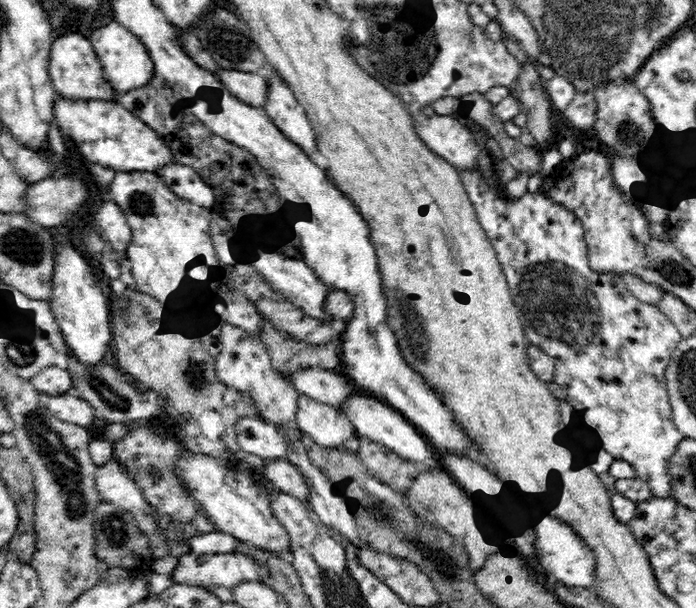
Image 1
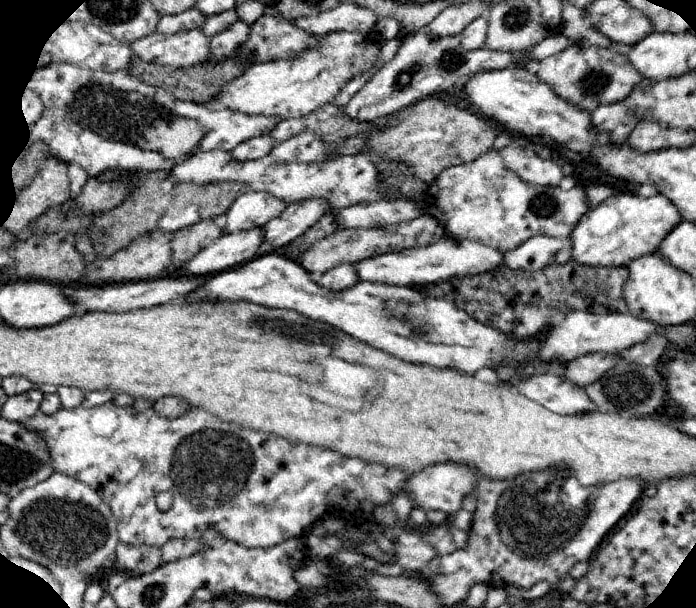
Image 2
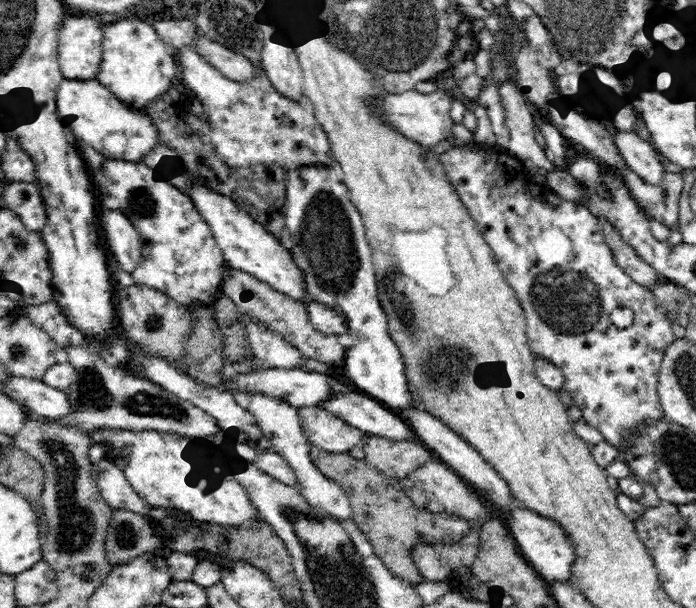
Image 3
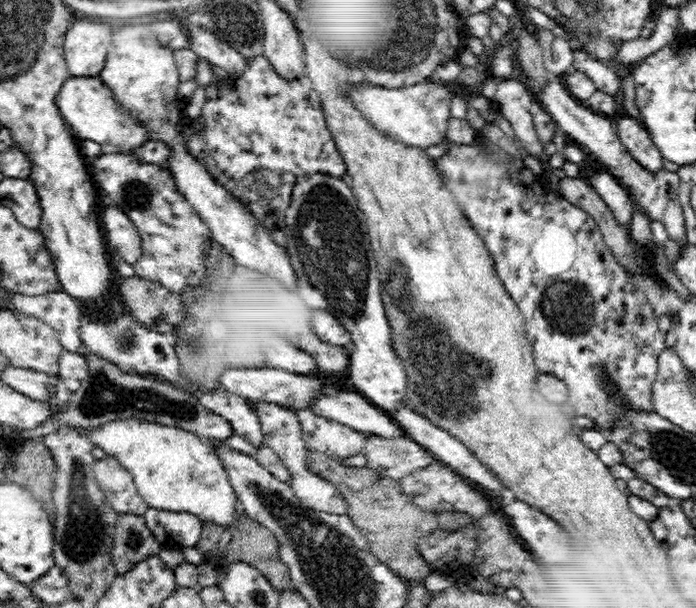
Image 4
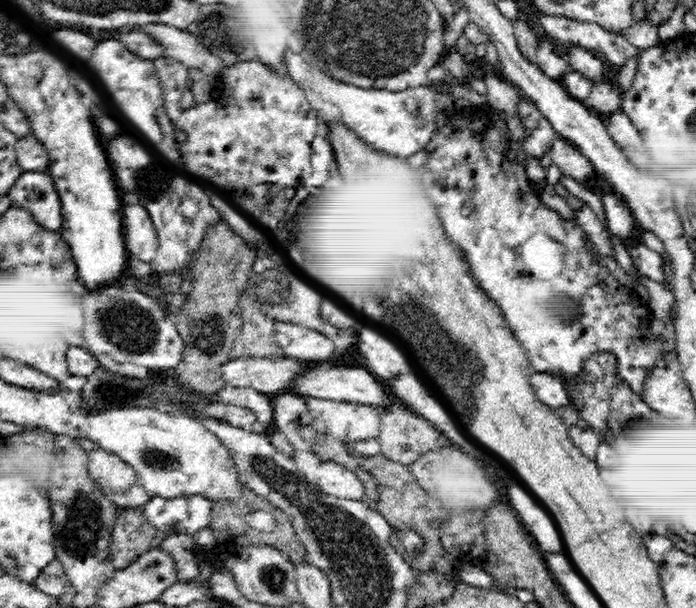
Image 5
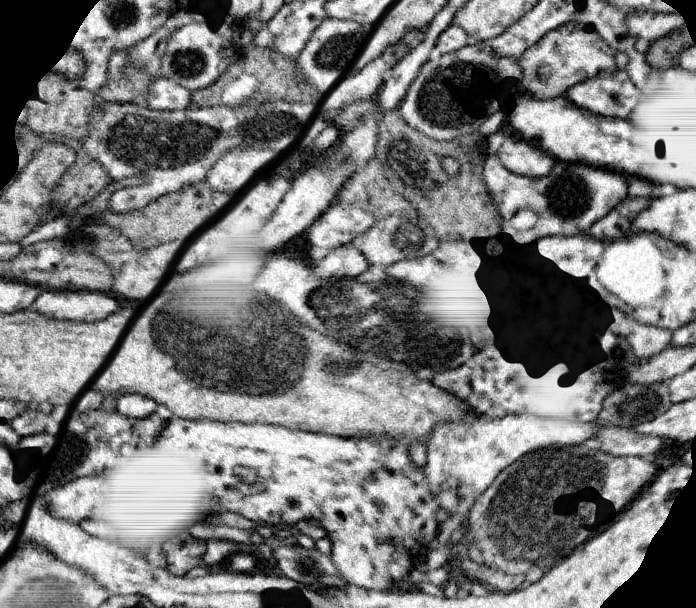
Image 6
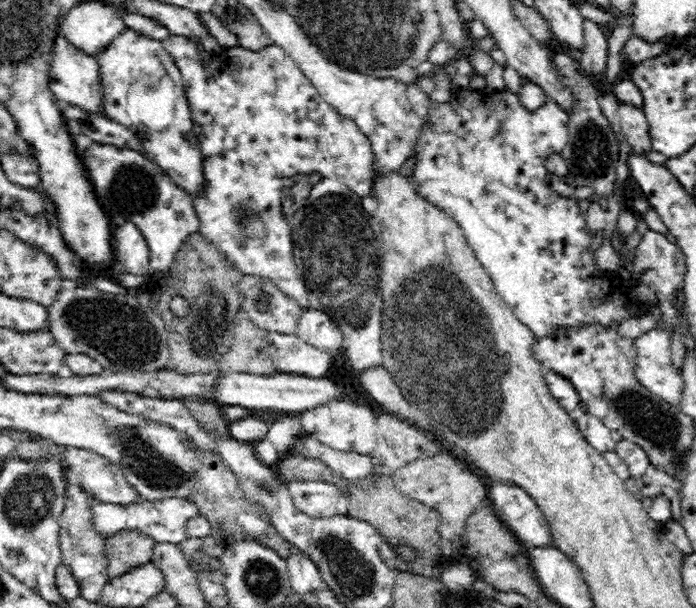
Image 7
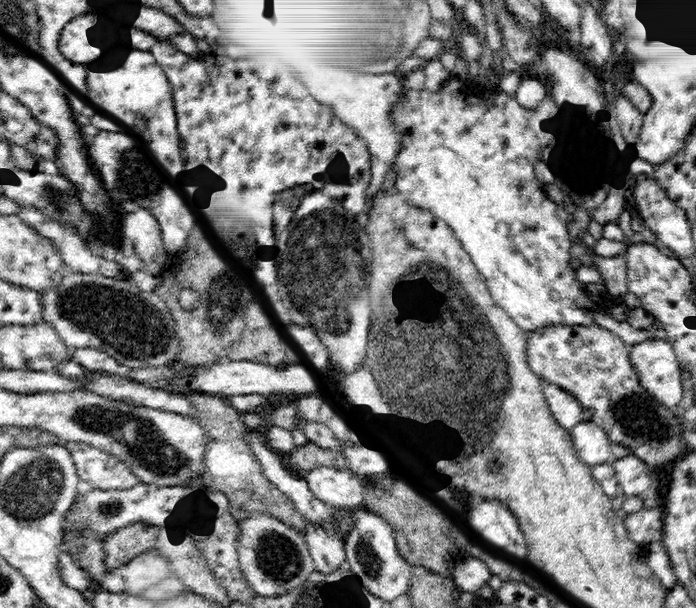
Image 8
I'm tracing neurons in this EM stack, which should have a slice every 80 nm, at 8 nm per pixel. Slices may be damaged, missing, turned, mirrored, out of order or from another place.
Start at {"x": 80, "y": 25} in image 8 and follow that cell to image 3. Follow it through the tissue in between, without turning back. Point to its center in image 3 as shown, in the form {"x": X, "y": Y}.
{"x": 81, "y": 40}

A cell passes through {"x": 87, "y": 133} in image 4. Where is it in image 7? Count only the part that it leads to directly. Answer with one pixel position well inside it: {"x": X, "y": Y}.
{"x": 75, "y": 76}

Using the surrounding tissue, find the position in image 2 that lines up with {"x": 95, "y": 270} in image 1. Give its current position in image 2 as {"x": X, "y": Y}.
{"x": 526, "y": 128}

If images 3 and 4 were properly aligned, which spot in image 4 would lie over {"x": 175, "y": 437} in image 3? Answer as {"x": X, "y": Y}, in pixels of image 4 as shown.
{"x": 179, "y": 437}

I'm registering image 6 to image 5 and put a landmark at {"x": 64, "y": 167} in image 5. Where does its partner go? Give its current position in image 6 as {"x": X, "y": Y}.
{"x": 625, "y": 132}

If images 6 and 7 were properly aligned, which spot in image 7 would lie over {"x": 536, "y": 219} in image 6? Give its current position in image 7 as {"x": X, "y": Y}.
{"x": 170, "y": 208}

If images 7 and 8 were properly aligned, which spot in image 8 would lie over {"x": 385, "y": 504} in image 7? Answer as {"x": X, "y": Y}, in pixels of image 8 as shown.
{"x": 398, "y": 497}

